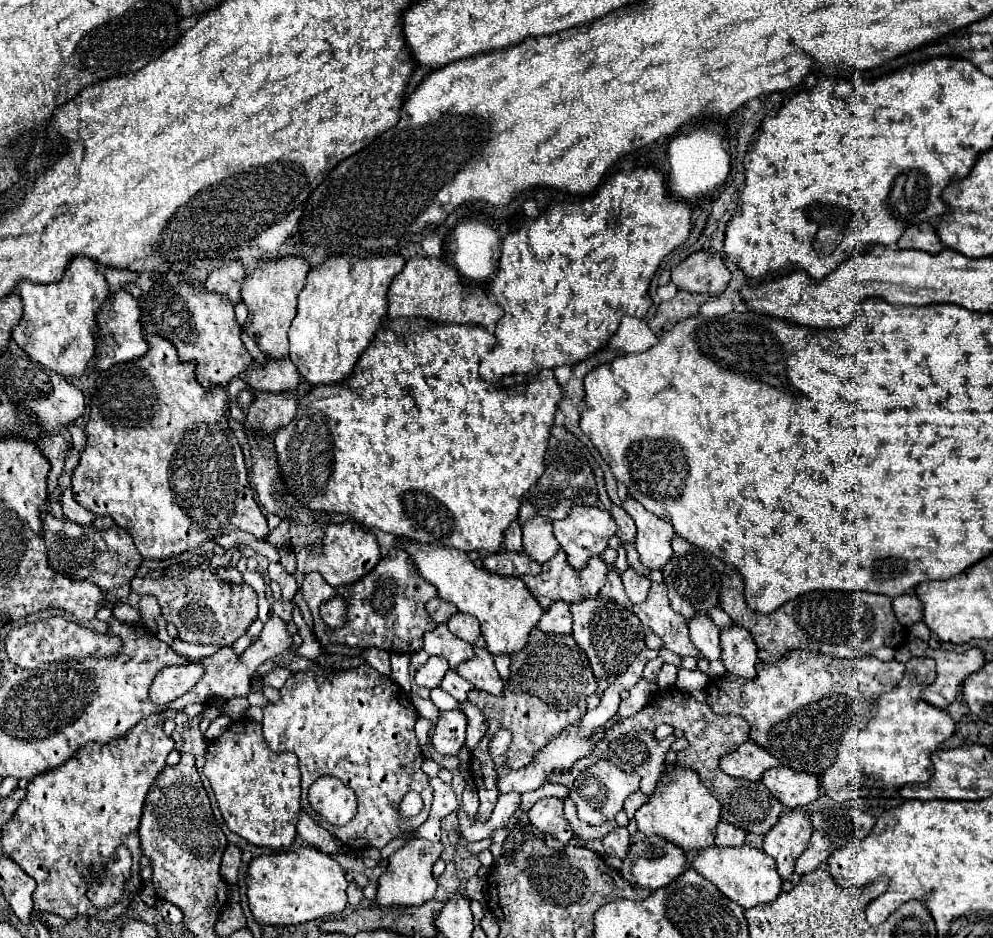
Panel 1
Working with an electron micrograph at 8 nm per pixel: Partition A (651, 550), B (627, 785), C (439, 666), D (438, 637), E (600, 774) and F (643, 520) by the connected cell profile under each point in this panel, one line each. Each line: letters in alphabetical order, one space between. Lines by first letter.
A F
B E
C
D

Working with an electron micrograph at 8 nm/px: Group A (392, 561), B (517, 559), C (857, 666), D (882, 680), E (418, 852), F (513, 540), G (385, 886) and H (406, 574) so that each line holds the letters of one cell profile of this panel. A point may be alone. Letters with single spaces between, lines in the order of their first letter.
A H
B
C D
E G
F

